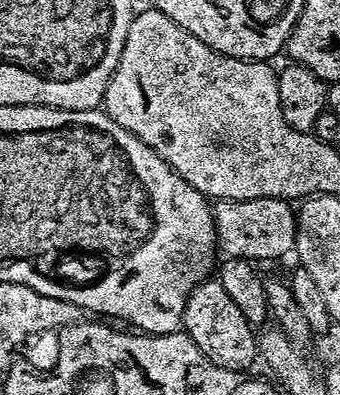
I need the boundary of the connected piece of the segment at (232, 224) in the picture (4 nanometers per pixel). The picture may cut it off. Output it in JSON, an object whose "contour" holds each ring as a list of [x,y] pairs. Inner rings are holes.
{"contour":[[[272,196],[265,198],[249,198],[248,200],[215,200],[213,204],[215,214],[215,234],[220,249],[227,251],[231,258],[242,258],[252,262],[259,260],[279,260],[282,256],[291,256],[295,251],[299,221],[297,212],[288,201],[278,200]]]}

